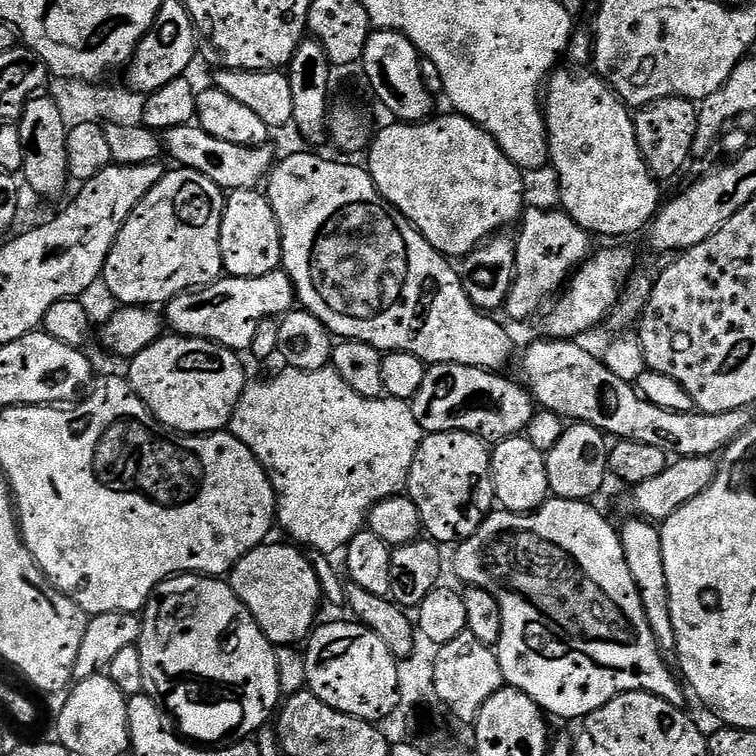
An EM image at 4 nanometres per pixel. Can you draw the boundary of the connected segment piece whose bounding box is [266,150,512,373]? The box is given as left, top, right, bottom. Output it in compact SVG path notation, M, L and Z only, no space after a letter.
M304 151L308 152L296 152L293 156L286 157L285 160L277 159L273 163L272 171L269 172L266 181L266 195L278 218L278 226L282 234L282 254L284 255L282 268L296 287L296 299L302 305L303 311L314 314L314 318L321 320L333 337L339 338L341 341L357 340L373 344L384 354L390 352L414 354L428 366L461 364L462 366L487 368L488 371L494 373L504 370L508 359L512 356L512 336L496 321L496 318L481 312L470 302L470 298L466 298L466 290L462 290L460 274L454 267L453 261L449 257L443 256L434 246L430 246L430 242L426 242L424 235L384 199L383 194L376 189L376 183L368 173L367 167L360 165L359 168L356 164L339 164L336 160L323 160L322 157L312 153L315 151Z

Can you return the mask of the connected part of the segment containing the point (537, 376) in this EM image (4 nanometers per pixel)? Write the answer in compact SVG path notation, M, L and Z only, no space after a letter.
M551 338L540 340L532 343L523 354L520 380L545 411L556 412L565 421L592 424L608 438L658 446L658 450L672 458L715 457L731 446L747 428L753 427L753 413L746 408L726 410L726 414L706 414L699 410L671 412L654 406L629 381L610 374L603 359L599 355L591 356L580 342Z

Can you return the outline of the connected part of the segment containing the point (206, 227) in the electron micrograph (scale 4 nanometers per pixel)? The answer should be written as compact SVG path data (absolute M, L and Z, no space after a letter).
M189 168L165 171L161 180L136 203L132 217L122 226L114 246L104 263L102 284L114 299L124 306L167 305L175 296L199 290L225 275L220 253L220 223L224 213L225 193L210 178Z

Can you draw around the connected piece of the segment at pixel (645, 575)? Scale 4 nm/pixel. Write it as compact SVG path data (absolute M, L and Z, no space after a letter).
M643 518L631 519L624 525L621 523L618 528L622 550L626 554L626 566L630 566L634 586L638 586L642 598L642 610L646 610L646 622L650 622L650 630L658 642L660 651L672 654L676 651L676 635L674 622L670 618L670 590L666 582L666 562L662 558L660 528Z

